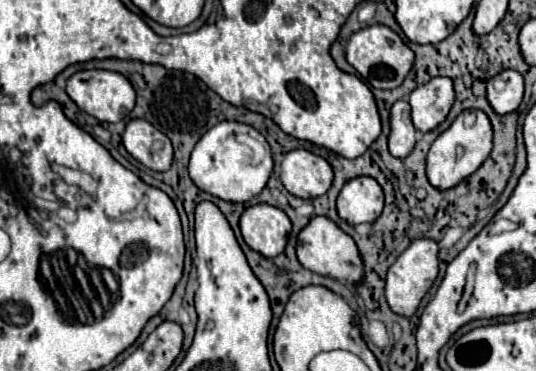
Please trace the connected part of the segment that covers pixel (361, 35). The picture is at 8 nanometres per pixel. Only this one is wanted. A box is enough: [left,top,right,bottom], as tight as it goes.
[346,25,414,89]

